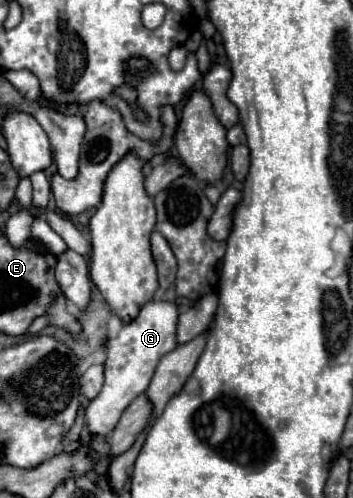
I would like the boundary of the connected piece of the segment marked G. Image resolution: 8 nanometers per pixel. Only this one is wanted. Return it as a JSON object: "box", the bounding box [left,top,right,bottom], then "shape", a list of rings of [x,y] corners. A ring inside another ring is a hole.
{"box":[85,302,179,456],"shape":[[[149,302],[141,308],[139,316],[121,328],[121,332],[109,340],[107,344],[107,360],[105,360],[105,382],[101,392],[89,402],[85,408],[87,426],[91,432],[89,448],[99,456],[109,456],[109,432],[117,426],[123,410],[147,390],[151,376],[159,364],[159,360],[177,346],[175,326],[177,326],[179,310],[171,302]]]}

